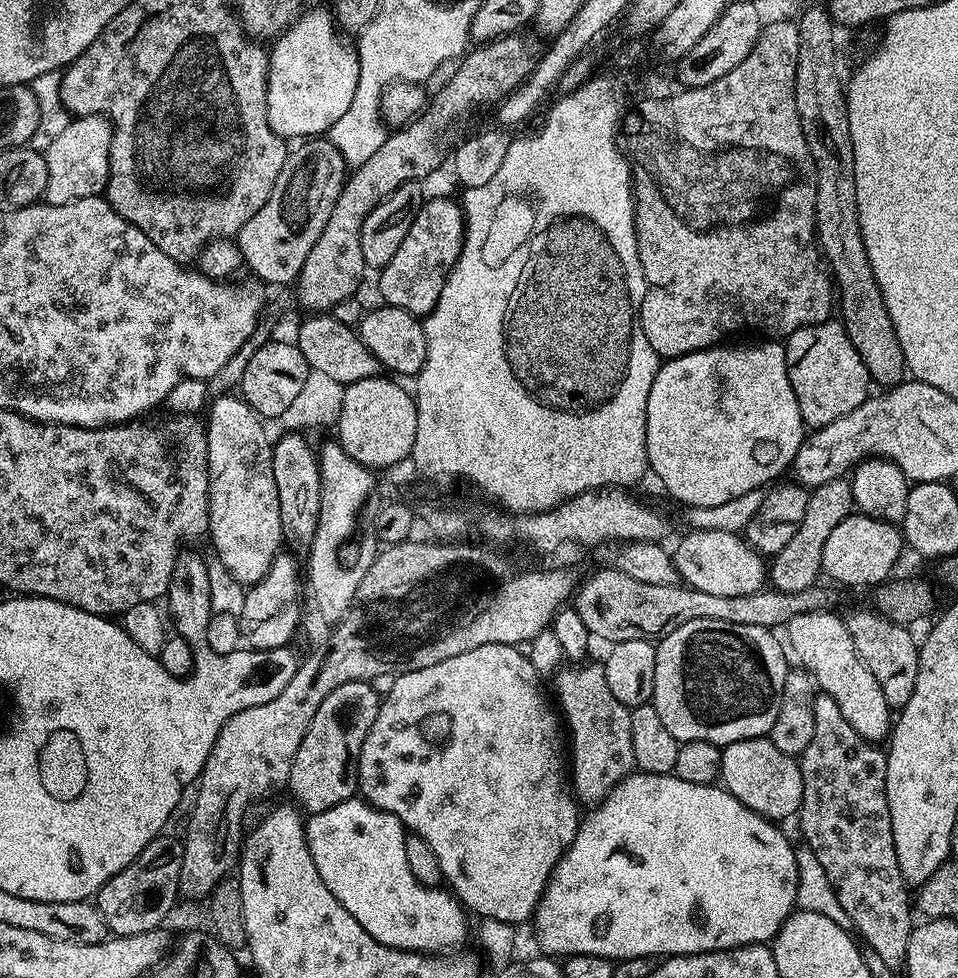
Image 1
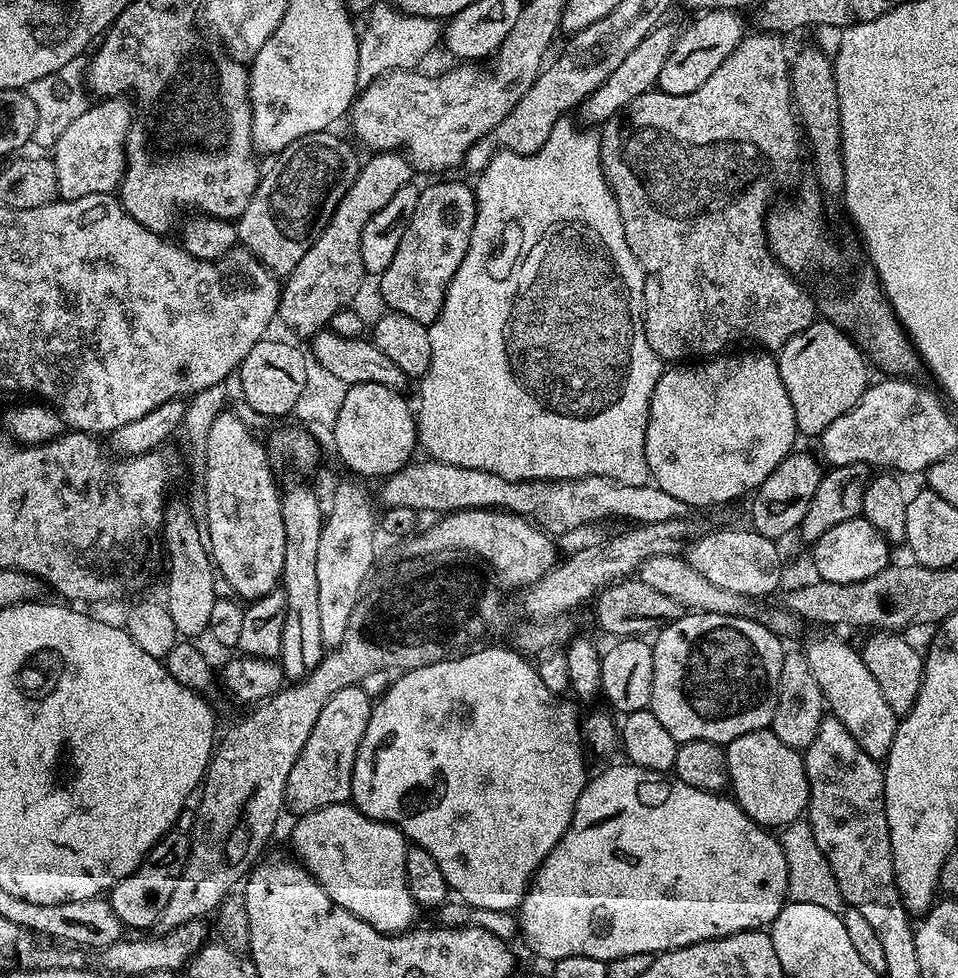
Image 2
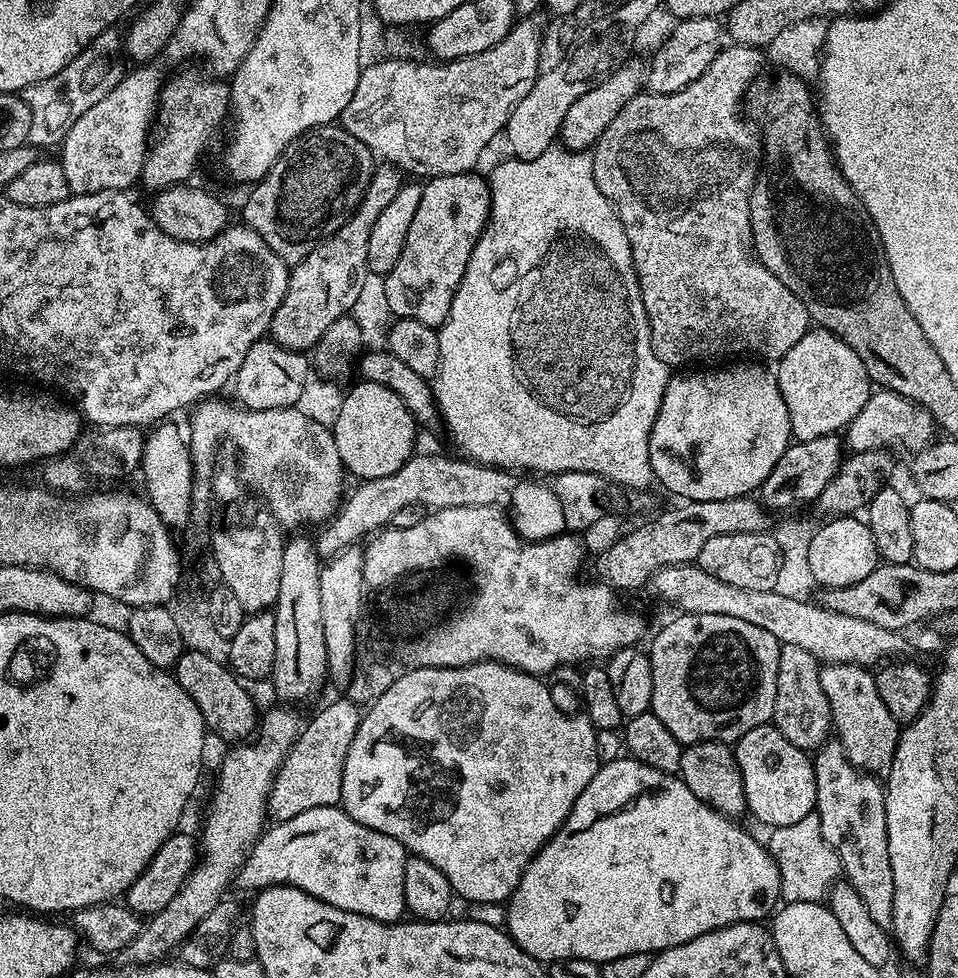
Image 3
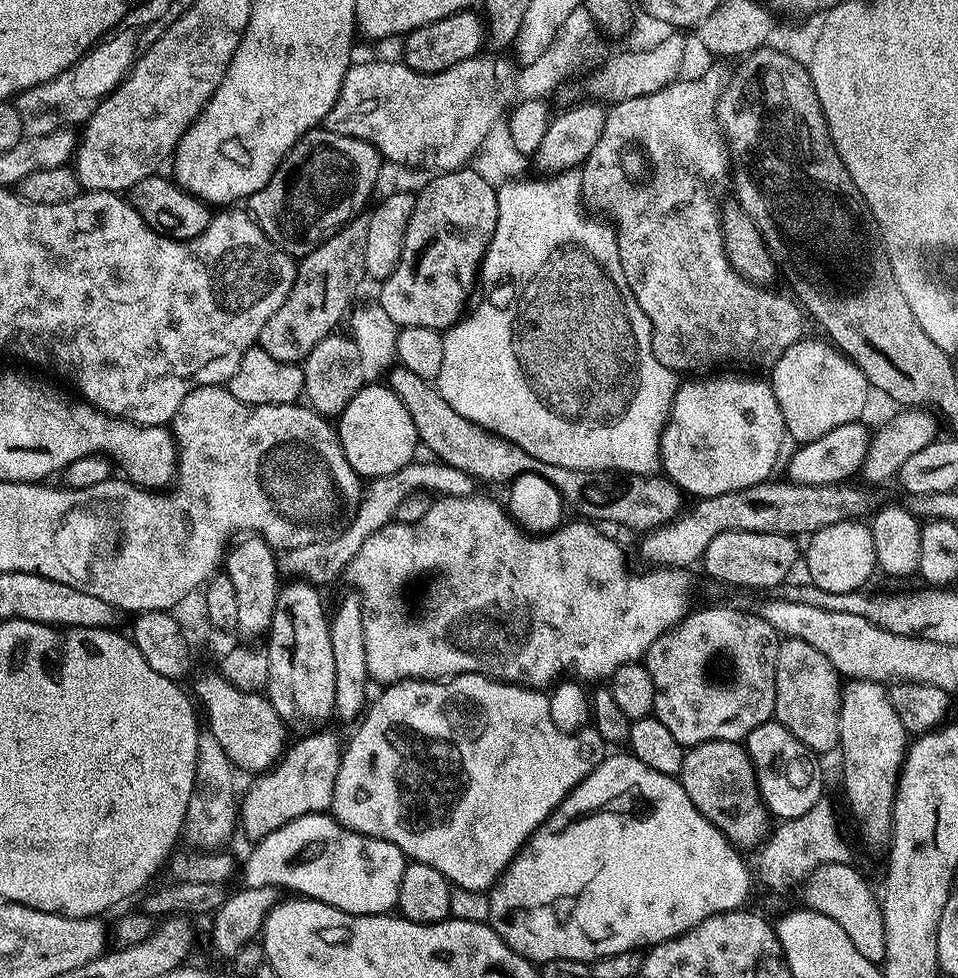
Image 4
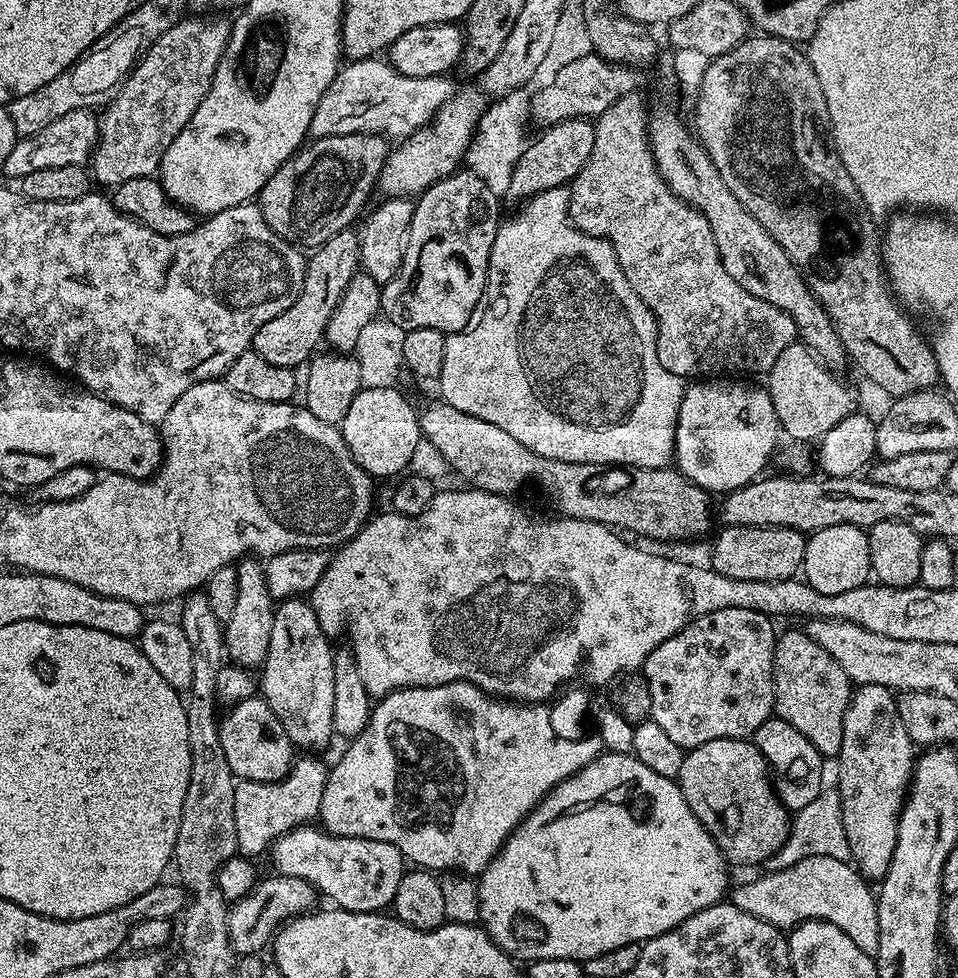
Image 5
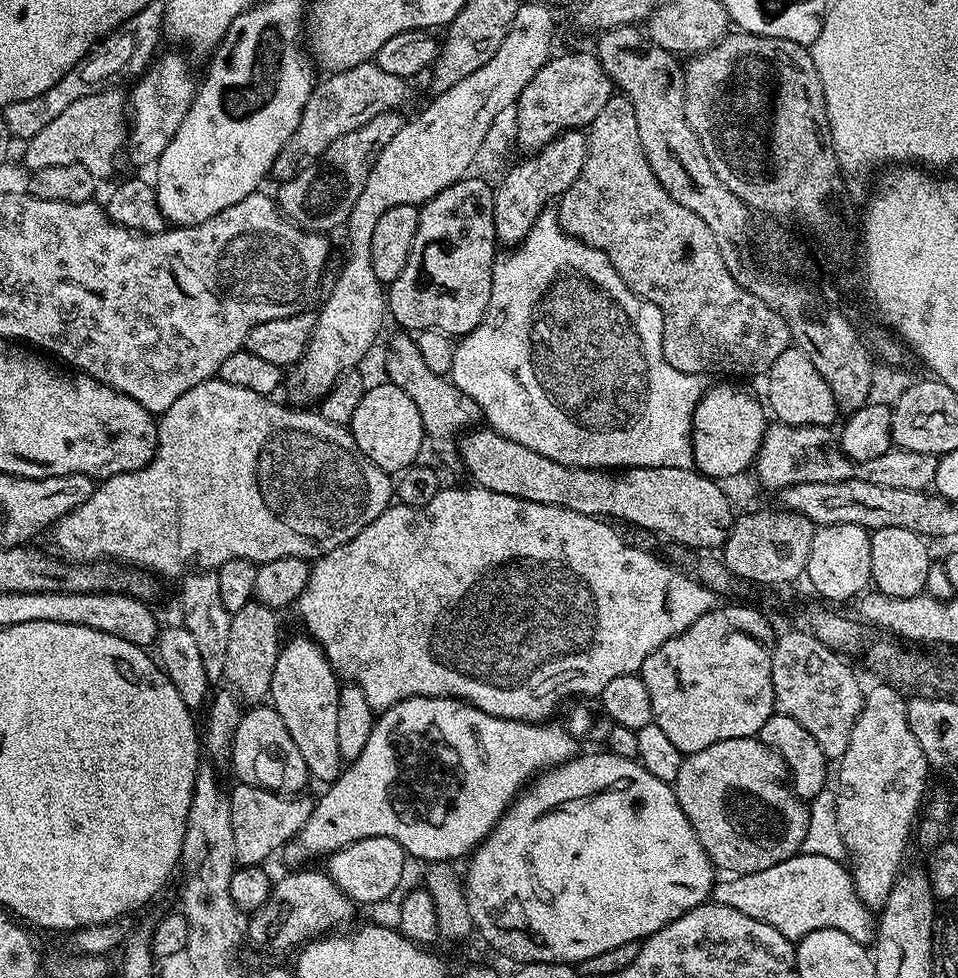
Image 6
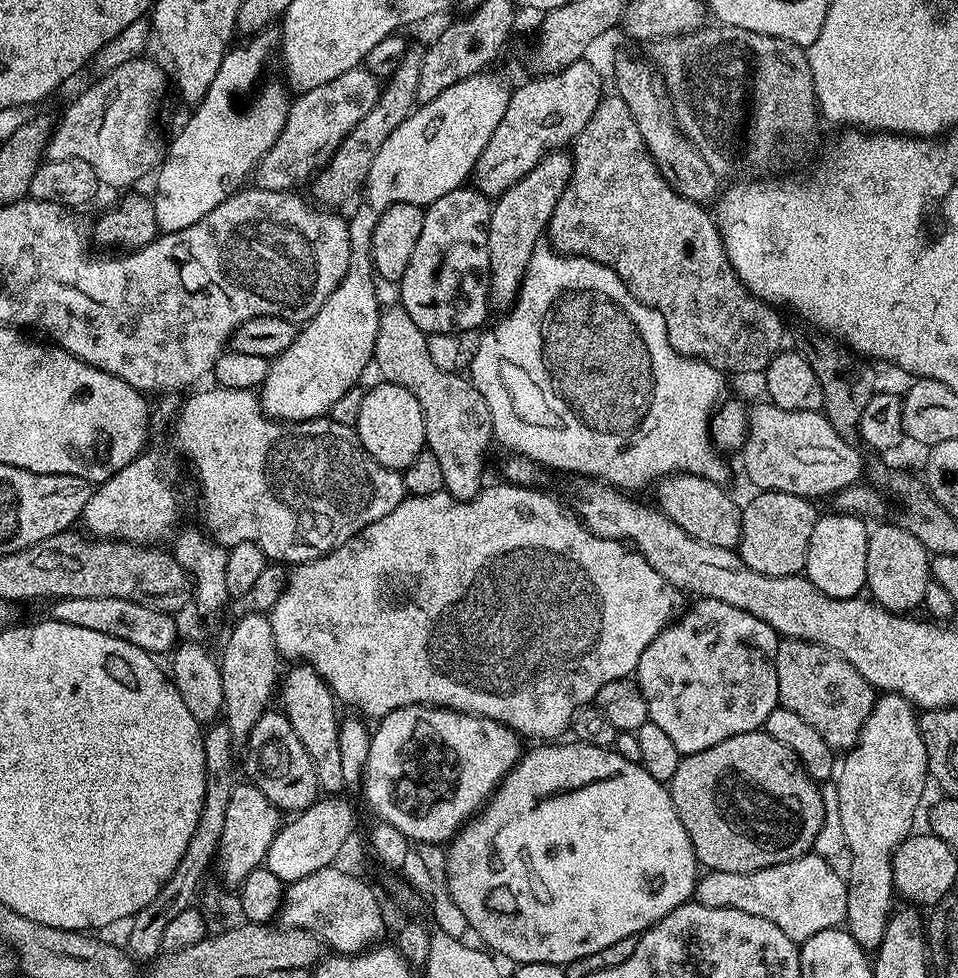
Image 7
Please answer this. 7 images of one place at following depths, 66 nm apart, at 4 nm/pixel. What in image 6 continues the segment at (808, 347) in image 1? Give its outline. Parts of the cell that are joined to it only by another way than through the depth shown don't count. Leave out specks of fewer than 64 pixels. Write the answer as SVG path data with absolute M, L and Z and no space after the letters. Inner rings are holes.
M790 346L782 354L778 354L774 366L770 366L770 370L766 373L767 380L768 400L766 399L766 404L771 415L779 423L794 426L835 425L838 409L834 394L830 394L830 386L826 386L826 378L822 378L822 374L814 370L810 358L806 358L802 350Z

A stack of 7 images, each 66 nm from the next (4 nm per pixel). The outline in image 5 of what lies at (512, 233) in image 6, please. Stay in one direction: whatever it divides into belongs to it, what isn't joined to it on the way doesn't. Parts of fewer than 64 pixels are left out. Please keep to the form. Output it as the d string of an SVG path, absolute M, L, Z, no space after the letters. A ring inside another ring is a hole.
M572 119L560 121L552 127L545 127L536 141L525 147L524 153L517 160L513 173L510 174L510 186L507 199L523 202L551 188L571 185L575 176L586 166L594 150L595 123L591 119Z

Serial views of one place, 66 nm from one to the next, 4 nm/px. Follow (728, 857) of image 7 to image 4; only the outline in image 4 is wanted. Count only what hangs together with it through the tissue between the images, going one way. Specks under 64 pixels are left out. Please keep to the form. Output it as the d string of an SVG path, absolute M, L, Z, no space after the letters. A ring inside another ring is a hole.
M711 740L691 745L682 758L679 774L686 798L698 806L698 810L729 842L741 850L755 849L765 842L770 832L768 809L760 803L752 765L748 762L748 750L735 740Z

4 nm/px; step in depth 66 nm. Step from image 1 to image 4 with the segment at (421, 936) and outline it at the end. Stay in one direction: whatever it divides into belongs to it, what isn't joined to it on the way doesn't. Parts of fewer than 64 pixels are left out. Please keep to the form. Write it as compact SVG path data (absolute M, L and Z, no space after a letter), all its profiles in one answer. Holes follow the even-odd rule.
M311 812L302 818L294 818L294 822L286 822L286 826L278 826L270 834L266 834L251 845L248 857L242 860L242 876L244 872L245 888L289 888L289 893L317 900L326 906L334 906L346 914L355 916L383 916L391 913L398 902L398 886L402 882L406 857L394 842L386 842L382 838L370 838L366 834L358 834L336 821L335 816L323 812Z

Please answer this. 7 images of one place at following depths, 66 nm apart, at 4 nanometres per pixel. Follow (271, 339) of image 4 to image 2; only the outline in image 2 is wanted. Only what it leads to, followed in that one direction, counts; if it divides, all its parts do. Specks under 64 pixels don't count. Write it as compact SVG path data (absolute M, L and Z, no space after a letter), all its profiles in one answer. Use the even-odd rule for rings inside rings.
M399 151L376 152L360 166L354 186L346 190L338 210L330 218L326 230L306 250L302 262L294 266L280 289L279 323L284 323L296 336L311 338L329 327L334 314L351 305L360 283L366 278L362 266L362 230L402 186L413 183L414 169L408 157Z

